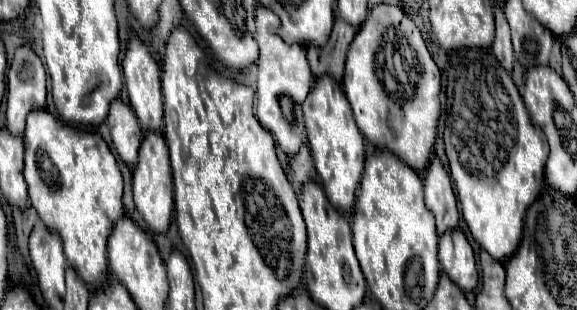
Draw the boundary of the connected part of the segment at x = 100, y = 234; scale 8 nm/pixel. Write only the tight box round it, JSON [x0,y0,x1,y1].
[24,110,124,288]

